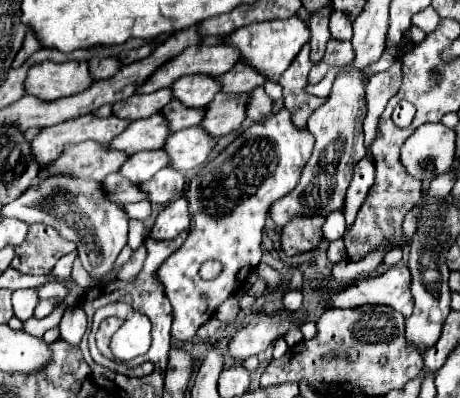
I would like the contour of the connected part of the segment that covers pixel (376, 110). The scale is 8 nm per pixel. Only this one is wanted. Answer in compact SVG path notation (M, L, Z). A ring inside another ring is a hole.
M398 62L390 70L374 74L366 84L368 114L364 118L364 134L366 134L368 156L372 156L368 146L374 140L374 132L376 132L376 126L378 126L378 116L382 114L386 102L398 92L400 84L402 84L402 66L398 66Z

